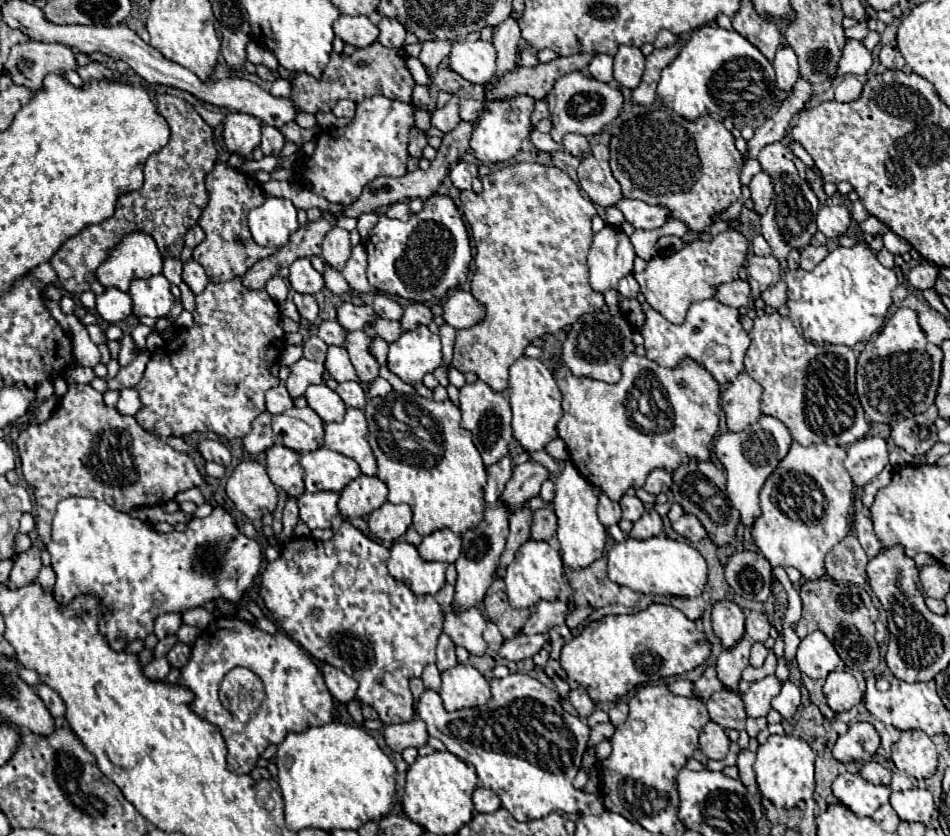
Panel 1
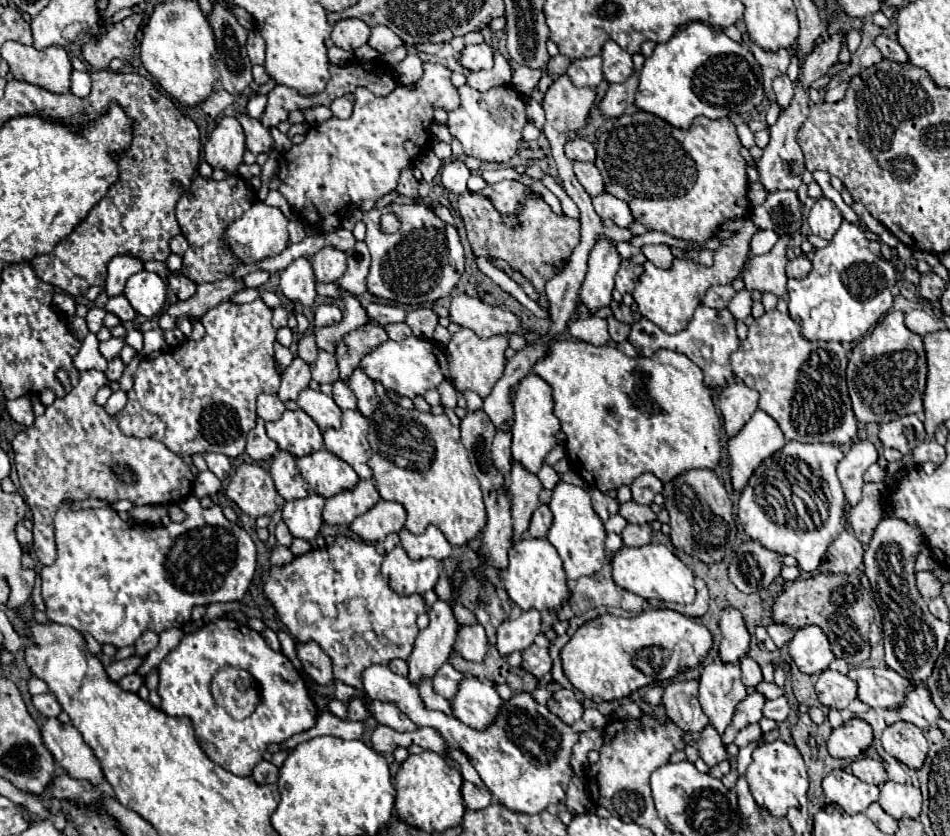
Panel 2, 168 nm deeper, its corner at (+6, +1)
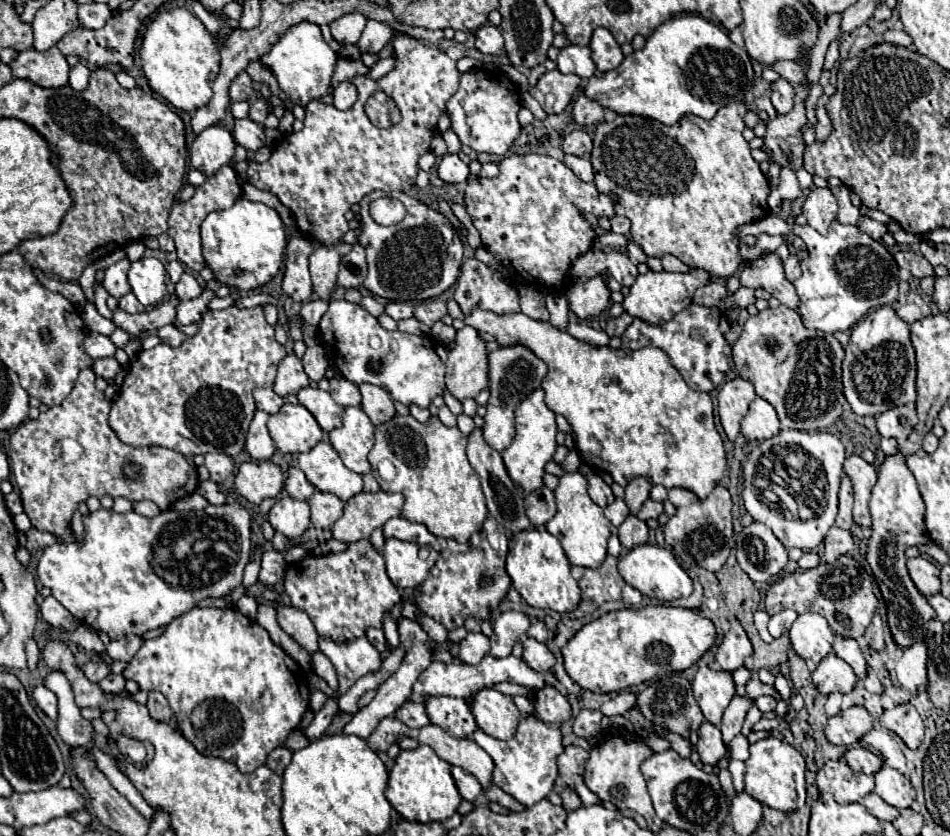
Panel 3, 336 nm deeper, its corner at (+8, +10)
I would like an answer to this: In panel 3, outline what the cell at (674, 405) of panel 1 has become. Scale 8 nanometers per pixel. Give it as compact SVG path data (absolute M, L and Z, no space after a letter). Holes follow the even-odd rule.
M473 310L471 314L465 316L463 320L467 326L473 326L475 330L479 332L489 332L497 338L497 342L501 346L525 346L529 350L533 350L533 354L537 354L537 358L541 358L545 364L547 364L547 376L543 378L543 390L545 390L545 404L555 412L555 414L561 414L567 418L567 422L573 426L573 438L575 438L575 446L577 446L577 452L583 460L583 464L591 466L593 470L603 470L603 472L609 472L613 476L613 480L621 486L627 486L627 482L635 476L645 476L649 478L653 484L663 484L665 488L687 488L691 492L695 492L699 498L705 498L713 488L715 484L723 478L725 474L725 466L727 466L727 460L725 460L725 448L723 448L723 440L715 428L715 422L713 422L713 402L711 402L711 396L707 392L695 392L693 388L689 388L689 384L681 378L679 370L669 362L669 356L661 350L661 348L641 348L641 350L623 350L623 348L611 348L611 346L593 346L593 344L587 344L587 342L581 342L577 338L573 338L571 334L555 328L553 324L549 322L543 322L543 320L533 320L529 316L525 316L523 312L513 312L513 314L493 314L489 310Z

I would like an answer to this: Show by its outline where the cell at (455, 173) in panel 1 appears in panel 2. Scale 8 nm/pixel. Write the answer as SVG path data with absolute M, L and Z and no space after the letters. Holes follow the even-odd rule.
M451 159L441 167L441 183L445 185L445 189L449 189L455 195L461 195L467 191L469 175L471 175L471 171L459 159Z

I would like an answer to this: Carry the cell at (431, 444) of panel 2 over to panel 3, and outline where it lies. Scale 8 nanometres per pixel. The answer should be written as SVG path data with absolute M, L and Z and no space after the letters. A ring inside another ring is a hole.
M395 414L389 422L375 428L375 446L369 454L373 466L371 474L383 492L401 492L405 496L401 514L409 522L425 524L435 536L467 542L473 532L481 530L487 518L487 506L477 472L465 456L465 446L467 436L461 434L457 426L445 426L437 416L431 416L427 424L421 424L411 414ZM383 458L389 458L395 464L397 476L391 482L381 480L377 474L377 464Z

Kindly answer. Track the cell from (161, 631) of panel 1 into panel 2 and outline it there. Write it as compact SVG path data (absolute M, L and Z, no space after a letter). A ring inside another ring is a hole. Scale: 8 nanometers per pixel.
M153 631L143 633L143 635L135 641L135 655L145 657L149 651L153 651L153 649L157 647L157 641L159 641L159 635L155 635Z

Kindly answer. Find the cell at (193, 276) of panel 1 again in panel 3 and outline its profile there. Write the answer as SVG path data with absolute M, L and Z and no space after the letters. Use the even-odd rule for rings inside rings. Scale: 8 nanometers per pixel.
M185 272L179 280L179 284L175 286L175 294L181 298L181 300L191 300L191 298L197 298L201 294L201 286L199 282L195 280L195 276L191 272Z

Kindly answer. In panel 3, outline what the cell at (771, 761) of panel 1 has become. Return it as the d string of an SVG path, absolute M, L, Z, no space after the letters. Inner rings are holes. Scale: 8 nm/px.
M769 736L749 746L749 760L745 762L745 792L761 804L781 812L797 810L797 804L805 804L805 760L799 750L783 740Z

